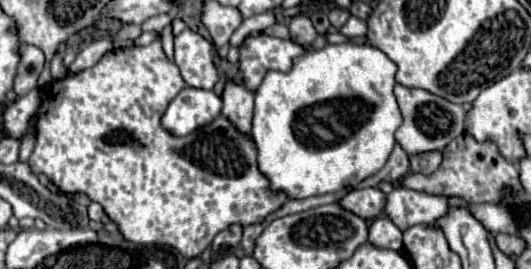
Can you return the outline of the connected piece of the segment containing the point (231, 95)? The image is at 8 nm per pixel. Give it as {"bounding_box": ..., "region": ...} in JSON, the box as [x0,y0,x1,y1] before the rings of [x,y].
{"bounding_box":[222,81,254,135],"region":[[[226,81],[224,93],[222,93],[222,115],[238,127],[244,135],[250,135],[250,119],[254,109],[254,93],[250,93],[244,85],[236,85],[232,81]]]}

